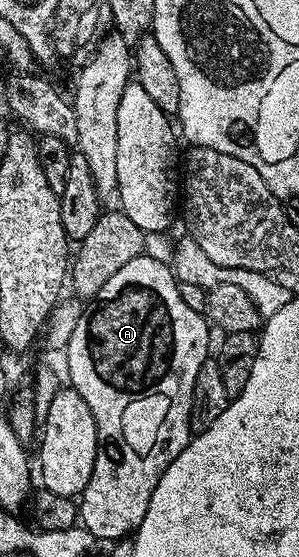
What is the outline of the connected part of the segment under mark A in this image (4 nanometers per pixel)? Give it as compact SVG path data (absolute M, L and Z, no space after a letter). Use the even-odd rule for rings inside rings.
M146 256L129 261L123 268L113 272L109 280L105 280L101 290L95 297L86 303L85 309L76 320L76 327L73 328L72 335L65 349L67 356L67 374L71 377L69 382L70 389L75 390L89 404L89 412L93 412L93 420L97 424L97 460L93 464L93 476L89 476L89 484L81 492L78 499L79 522L81 526L89 531L95 540L101 538L111 538L110 540L123 540L128 536L134 535L138 530L141 520L145 520L145 512L149 508L149 500L153 496L153 488L157 488L157 480L177 460L177 456L193 437L191 429L191 401L193 400L193 384L197 380L197 372L201 372L201 364L208 361L209 354L207 349L211 346L211 334L209 322L202 313L189 308L185 301L181 300L178 291L179 282L177 281L172 267L159 260L151 259Z

